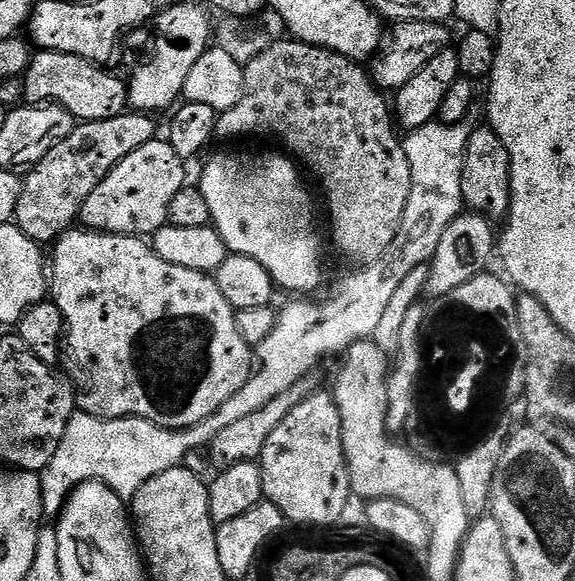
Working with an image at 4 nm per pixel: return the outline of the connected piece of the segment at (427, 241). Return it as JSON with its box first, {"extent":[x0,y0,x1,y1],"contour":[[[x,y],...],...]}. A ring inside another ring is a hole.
{"extent":[39,121,473,516],"contour":[[[434,121],[404,136],[407,161],[411,165],[411,197],[407,197],[407,209],[403,209],[399,233],[395,233],[395,241],[387,245],[387,253],[383,253],[383,257],[379,257],[364,269],[354,270],[357,271],[354,275],[339,280],[330,299],[325,299],[322,303],[289,301],[281,308],[271,333],[255,348],[256,367],[253,376],[249,378],[247,385],[243,385],[243,389],[239,389],[239,393],[235,393],[235,397],[231,397],[231,401],[227,401],[219,410],[211,413],[211,417],[186,431],[172,431],[146,419],[100,419],[94,415],[73,414],[67,425],[67,433],[63,433],[63,441],[59,441],[59,449],[55,449],[55,457],[51,457],[49,464],[39,473],[42,512],[46,516],[60,516],[61,510],[69,500],[69,494],[84,483],[102,483],[111,488],[119,498],[132,501],[135,493],[139,493],[139,489],[143,489],[143,485],[147,485],[151,477],[172,467],[182,466],[189,451],[195,450],[196,447],[204,448],[215,437],[215,433],[220,433],[226,425],[232,425],[234,421],[248,417],[249,414],[255,413],[255,409],[263,409],[263,405],[275,401],[279,393],[287,393],[287,389],[295,385],[295,381],[314,370],[313,366],[316,363],[321,363],[332,355],[340,356],[348,351],[352,343],[373,336],[384,311],[387,310],[387,304],[399,290],[399,285],[407,281],[413,269],[426,266],[432,260],[435,249],[439,249],[439,241],[443,241],[443,233],[447,233],[447,225],[451,225],[451,221],[455,221],[463,213],[463,157],[467,153],[467,141],[472,132],[473,127],[468,122]]]}

